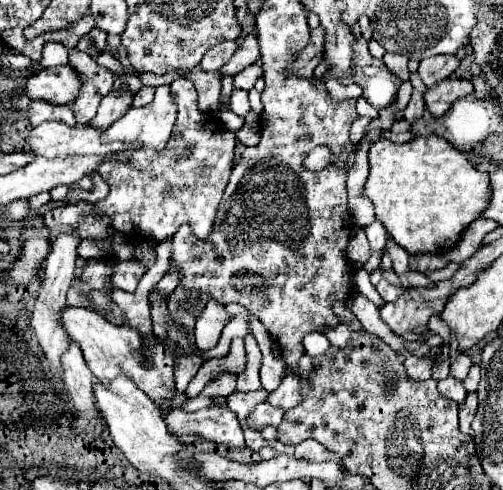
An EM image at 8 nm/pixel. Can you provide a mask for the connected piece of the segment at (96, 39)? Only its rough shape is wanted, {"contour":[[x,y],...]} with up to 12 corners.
{"contour":[[94,28],[78,50],[92,58],[106,50],[106,32]]}

